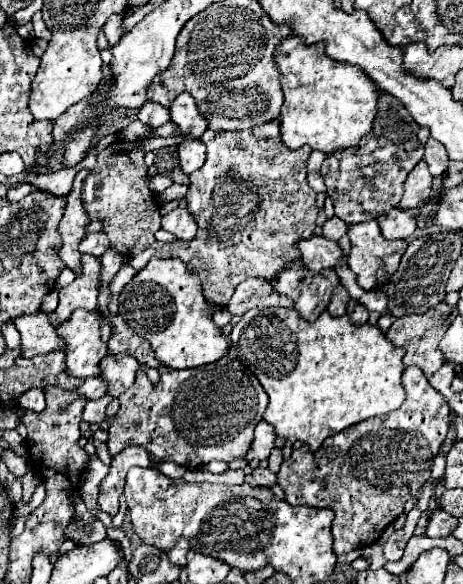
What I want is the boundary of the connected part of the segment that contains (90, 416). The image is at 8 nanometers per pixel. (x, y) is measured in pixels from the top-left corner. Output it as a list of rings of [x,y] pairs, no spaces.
[[[106,394],[98,400],[88,400],[86,406],[84,406],[84,414],[82,414],[82,420],[88,422],[88,424],[102,424],[108,420],[106,416],[106,408],[110,404],[112,398],[108,398]]]

